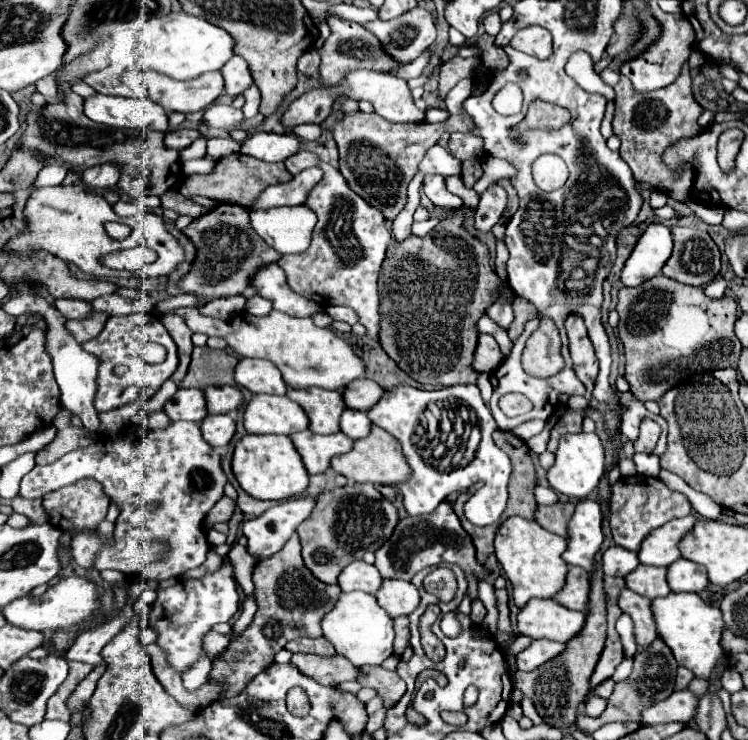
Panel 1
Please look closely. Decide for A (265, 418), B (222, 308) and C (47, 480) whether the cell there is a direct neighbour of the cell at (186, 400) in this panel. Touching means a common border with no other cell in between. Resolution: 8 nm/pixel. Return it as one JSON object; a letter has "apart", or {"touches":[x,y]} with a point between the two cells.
{"A":"apart","B":"apart","C":{"touches":[185,420]}}

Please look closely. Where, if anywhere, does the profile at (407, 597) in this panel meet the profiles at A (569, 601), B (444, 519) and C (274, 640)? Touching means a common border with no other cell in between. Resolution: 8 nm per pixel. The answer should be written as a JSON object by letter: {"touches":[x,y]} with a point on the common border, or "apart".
{"A":"apart","B":{"touches":[397,578]},"C":"apart"}

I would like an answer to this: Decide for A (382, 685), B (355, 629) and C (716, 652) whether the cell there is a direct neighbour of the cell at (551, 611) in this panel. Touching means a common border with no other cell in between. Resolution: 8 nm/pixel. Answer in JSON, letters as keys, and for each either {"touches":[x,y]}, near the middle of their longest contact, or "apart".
{"A":"apart","B":"apart","C":"apart"}

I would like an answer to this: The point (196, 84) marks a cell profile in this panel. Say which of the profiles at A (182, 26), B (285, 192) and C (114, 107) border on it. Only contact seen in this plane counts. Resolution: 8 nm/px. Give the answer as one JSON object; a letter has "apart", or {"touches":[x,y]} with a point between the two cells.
{"A":{"touches":[183,80]},"B":"apart","C":{"touches":[159,104]}}

